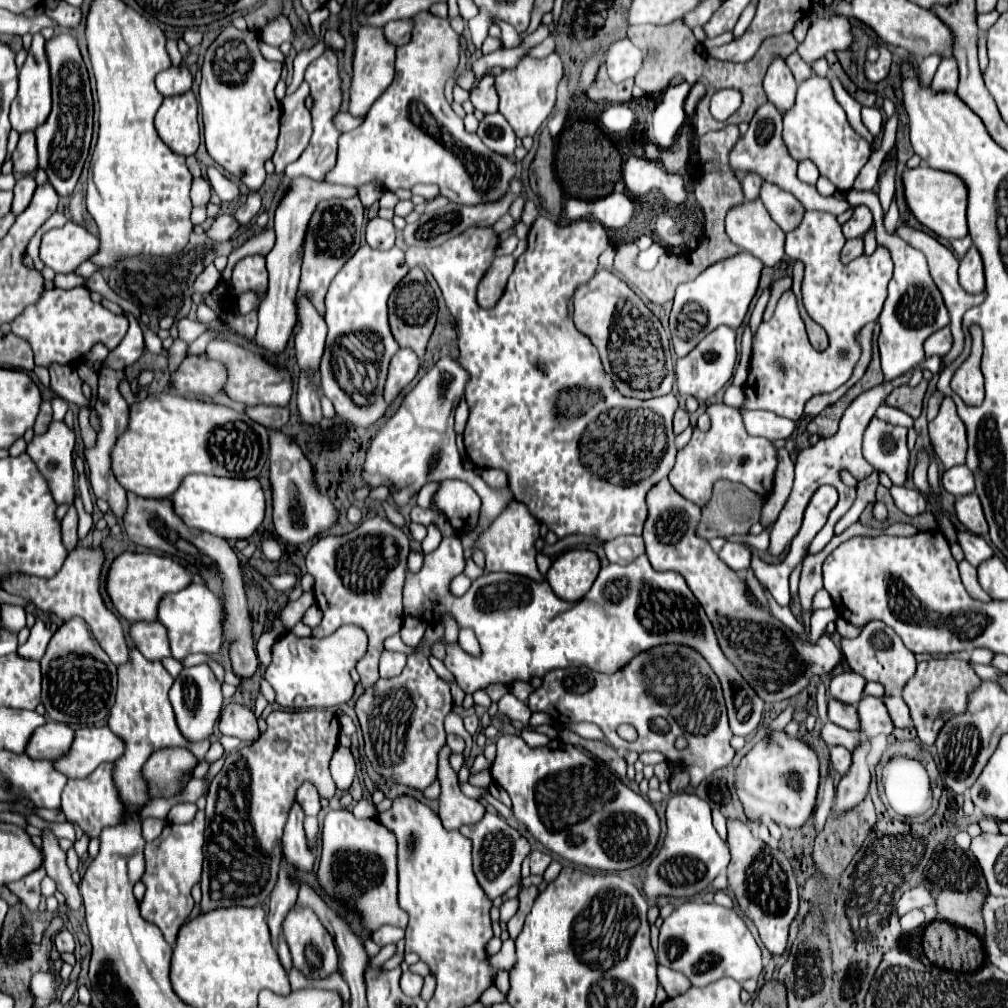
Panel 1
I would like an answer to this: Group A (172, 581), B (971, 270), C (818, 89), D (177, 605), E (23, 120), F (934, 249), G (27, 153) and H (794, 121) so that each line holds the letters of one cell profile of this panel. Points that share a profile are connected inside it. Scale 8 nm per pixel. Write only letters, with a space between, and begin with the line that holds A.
A
B
C H
D
E
F
G

